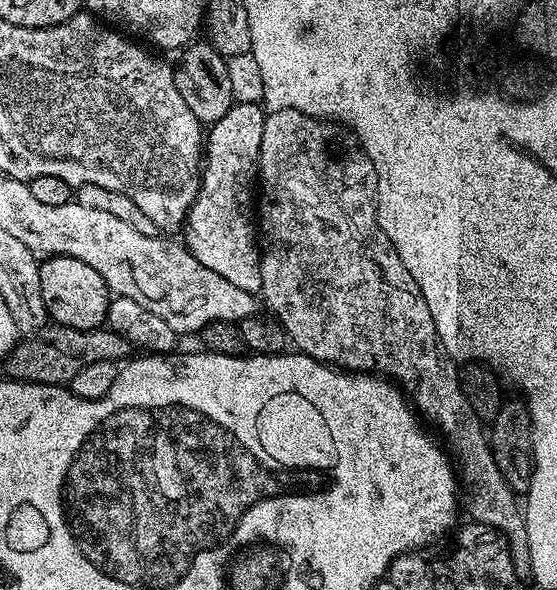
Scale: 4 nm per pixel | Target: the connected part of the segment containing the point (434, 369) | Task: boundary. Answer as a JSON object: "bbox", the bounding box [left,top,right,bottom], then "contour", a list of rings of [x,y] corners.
{"bbox":[258,108,528,569],"contour":[[[283,108],[277,112],[268,112],[264,117],[262,126],[262,150],[260,151],[260,166],[258,169],[258,236],[262,241],[263,252],[260,258],[260,273],[262,274],[262,286],[259,295],[264,296],[266,303],[272,307],[271,315],[279,320],[284,328],[287,339],[297,344],[299,351],[305,356],[314,358],[323,364],[331,364],[341,370],[353,372],[366,372],[379,374],[385,378],[391,378],[407,395],[411,403],[418,409],[419,415],[429,425],[437,424],[440,427],[439,435],[446,441],[453,457],[460,456],[458,460],[458,472],[466,483],[472,487],[472,497],[468,500],[468,508],[472,511],[471,519],[478,524],[489,524],[496,528],[502,535],[508,537],[512,546],[512,559],[516,562],[517,569],[528,568],[528,539],[524,529],[524,517],[521,505],[516,505],[517,497],[514,495],[504,476],[498,470],[494,462],[494,454],[490,447],[489,437],[486,435],[485,425],[474,414],[470,402],[466,402],[466,394],[460,385],[460,373],[457,361],[449,356],[438,338],[438,330],[434,326],[434,318],[430,314],[430,306],[426,306],[426,298],[418,290],[418,282],[410,278],[410,270],[402,262],[398,250],[390,242],[390,238],[380,228],[381,217],[376,216],[376,204],[372,199],[378,196],[378,164],[371,160],[364,152],[359,140],[352,135],[349,129],[342,124],[330,120],[321,120],[318,116],[302,114],[293,108]]]}

